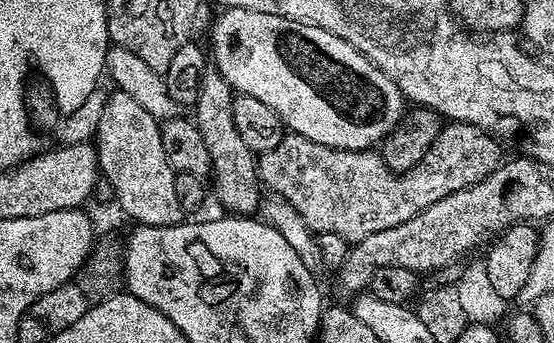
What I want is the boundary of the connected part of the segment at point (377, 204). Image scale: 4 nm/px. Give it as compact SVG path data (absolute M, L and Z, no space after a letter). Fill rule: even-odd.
M449 121L448 126L443 131L442 129L437 133L435 140L432 141L431 148L424 153L424 158L420 162L411 166L410 169L397 172L388 167L387 162L384 161L383 153L377 152L375 149L371 150L335 150L332 146L326 144L318 144L314 140L310 140L301 134L294 134L291 132L285 133L281 142L272 150L261 153L258 158L258 173L261 183L265 187L268 186L273 195L282 200L286 200L286 204L290 204L290 208L294 208L300 213L302 220L307 224L309 230L316 234L325 234L326 232L334 232L338 236L342 236L353 244L359 242L371 233L385 231L386 228L393 228L394 224L404 224L406 220L410 220L410 216L418 216L418 212L422 212L426 208L430 208L430 204L434 204L438 200L442 200L442 196L450 196L454 192L458 192L462 188L470 188L474 184L478 184L482 180L486 180L486 176L490 176L502 164L502 157L500 158L501 143L497 141L493 135L489 134L487 130L478 128L469 122L453 122Z

